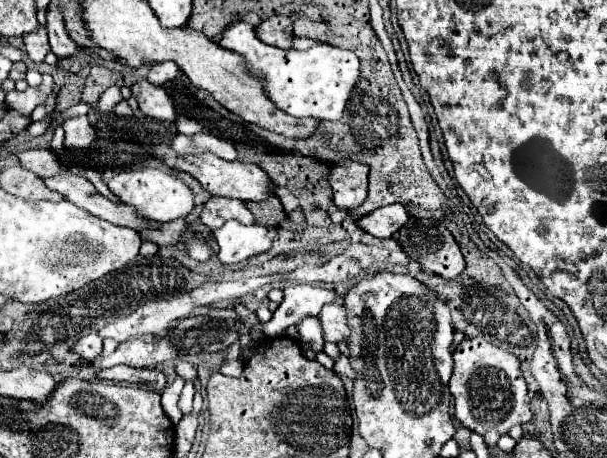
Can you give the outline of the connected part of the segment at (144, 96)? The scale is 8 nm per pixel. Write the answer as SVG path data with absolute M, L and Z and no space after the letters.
M141 81L141 83L135 83L131 89L133 89L133 97L139 101L139 107L147 117L153 117L159 121L177 119L173 103L163 87L151 85L149 81Z

